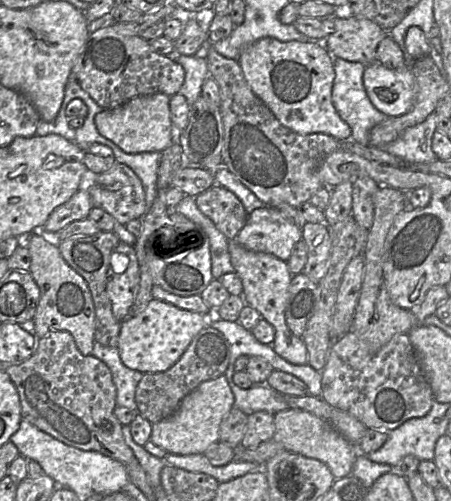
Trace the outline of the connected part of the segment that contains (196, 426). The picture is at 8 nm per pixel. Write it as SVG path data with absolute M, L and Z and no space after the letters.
M224 375L205 381L183 398L171 416L152 425L150 441L169 454L180 456L204 454L212 444L219 441L220 425L233 407L234 396Z

